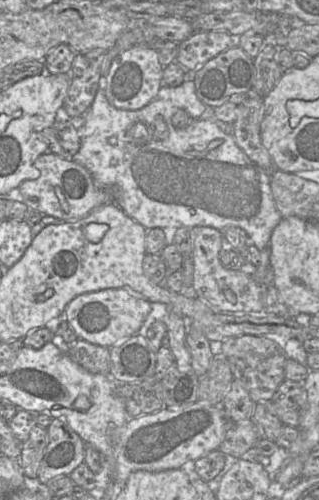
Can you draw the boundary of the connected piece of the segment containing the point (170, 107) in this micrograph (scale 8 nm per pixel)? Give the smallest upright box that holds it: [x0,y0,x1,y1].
[70,28,283,286]

